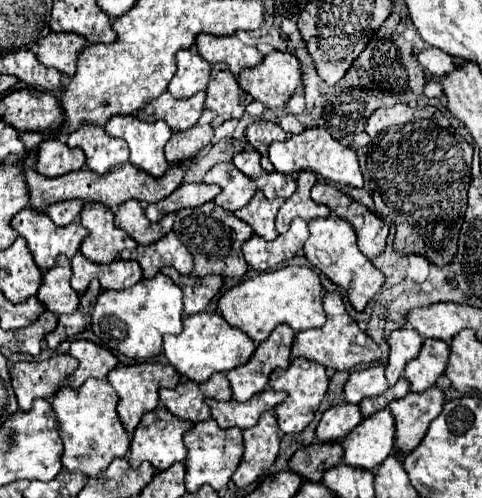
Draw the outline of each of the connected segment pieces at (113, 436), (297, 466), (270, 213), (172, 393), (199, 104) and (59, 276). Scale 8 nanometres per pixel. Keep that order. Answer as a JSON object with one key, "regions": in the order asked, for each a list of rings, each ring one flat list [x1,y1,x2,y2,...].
{"regions":[[[86,380,80,388,62,386,52,400,52,408,58,420,58,434,64,442,62,466,70,472,82,472,84,476,98,476,106,470,114,458,128,454,130,436,124,430,116,414,118,394,106,380]],[[314,442,290,458,290,470,298,472,306,480,320,482,324,472,342,462,340,442]],[[256,190,254,198,246,206,238,208,234,214,240,220,244,220,246,224,250,224,256,236,262,236,266,240,274,240,278,236,278,232,274,228,274,218,276,218,276,212,280,210,282,204,284,204,282,198,270,202,270,200,266,200,266,196,262,196,260,190]],[[180,382,176,388,160,390,160,402,176,414,178,418,186,418,190,422,202,422,210,418,210,408,204,402,204,394,196,382]],[[164,92,160,98,152,100,146,108,142,108,138,112,138,118,142,122,164,120,172,128,172,132,186,132,198,122,204,110,204,98,206,94,198,92,188,100,176,100,168,92]],[[58,256,58,262,42,278,38,300,54,314,72,314,80,304,80,294,70,288,70,258]]]}

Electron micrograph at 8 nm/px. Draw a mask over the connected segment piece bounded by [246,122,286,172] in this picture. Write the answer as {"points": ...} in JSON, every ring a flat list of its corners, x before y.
{"points":[[254,122,246,128,246,140,262,154,262,168,272,172,274,166,268,160,268,146,276,140,286,140,286,132,274,122]]}

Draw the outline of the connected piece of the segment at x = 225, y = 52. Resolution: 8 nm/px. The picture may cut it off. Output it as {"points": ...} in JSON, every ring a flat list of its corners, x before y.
{"points":[[198,34,196,48,198,48,198,54,206,58,208,64,218,64,218,62,228,64,234,76,238,76,246,68,258,66,264,58,254,46,242,44,236,36,218,38,210,34]]}

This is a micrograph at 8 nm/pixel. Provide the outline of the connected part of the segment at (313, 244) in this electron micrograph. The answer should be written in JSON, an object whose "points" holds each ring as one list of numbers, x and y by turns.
{"points":[[336,216,314,218,308,222,308,226,310,226,310,238,304,244,304,256,314,268,326,274,334,284,344,288,348,292,348,300,354,306,354,310,362,312,368,300,380,290,384,282,384,274,358,250,354,228,350,228,346,220]]}

